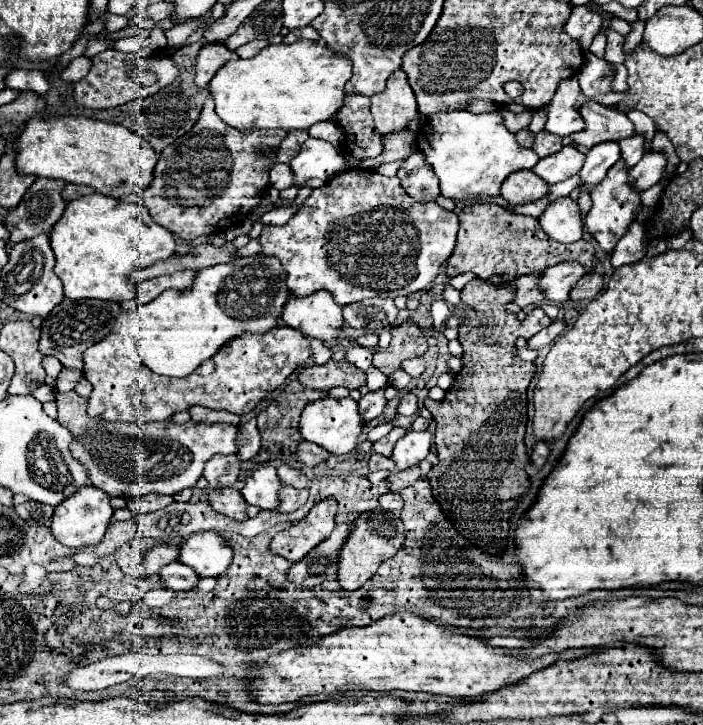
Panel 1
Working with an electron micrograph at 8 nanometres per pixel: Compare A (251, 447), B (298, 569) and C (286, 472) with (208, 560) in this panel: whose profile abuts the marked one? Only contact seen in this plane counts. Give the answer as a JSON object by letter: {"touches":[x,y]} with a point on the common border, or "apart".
{"A":"apart","B":"apart","C":"apart"}

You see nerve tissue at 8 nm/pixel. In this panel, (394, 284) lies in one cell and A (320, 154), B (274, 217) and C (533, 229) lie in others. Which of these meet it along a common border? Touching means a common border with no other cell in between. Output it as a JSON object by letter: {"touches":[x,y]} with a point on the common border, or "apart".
{"A":{"touches":[336,175]},"B":{"touches":[287,220]},"C":{"touches":[455,242]}}

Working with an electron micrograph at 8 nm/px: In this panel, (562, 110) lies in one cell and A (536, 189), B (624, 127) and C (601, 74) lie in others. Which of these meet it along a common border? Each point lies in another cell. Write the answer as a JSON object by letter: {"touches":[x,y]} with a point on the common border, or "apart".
{"A":"apart","B":{"touches":[583,121]},"C":{"touches":[579,84]}}

